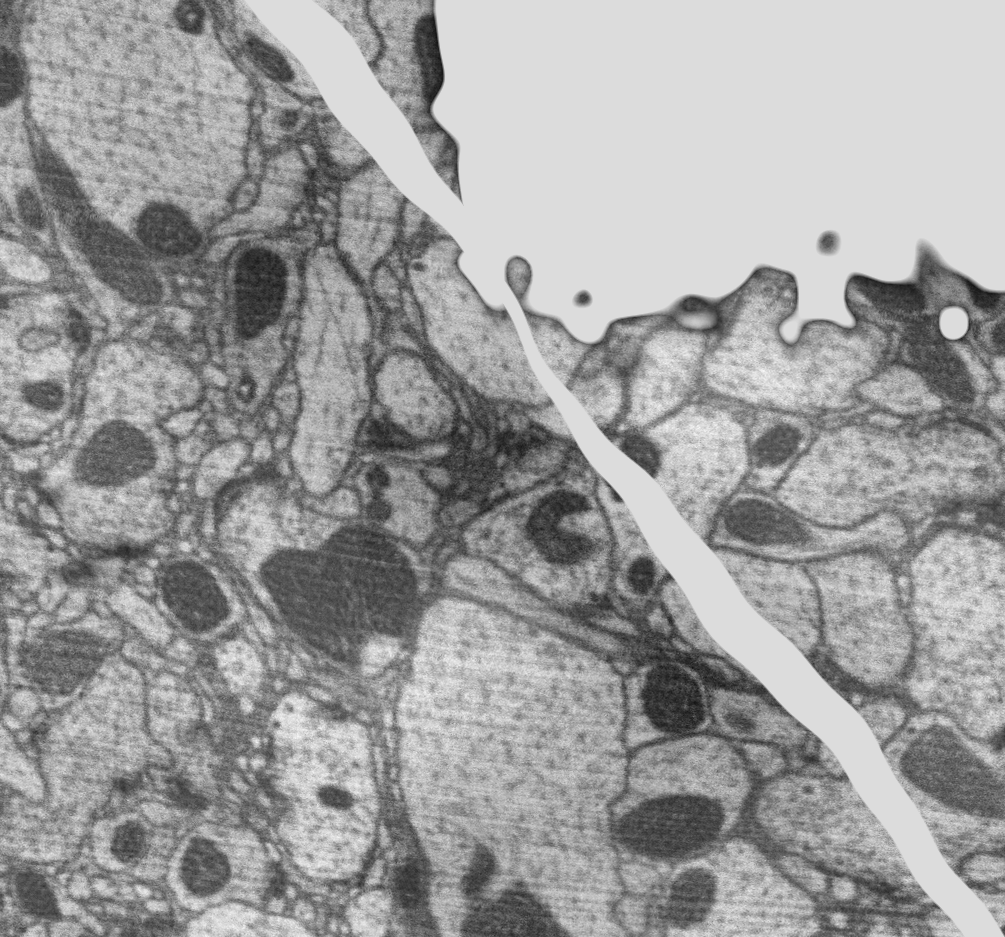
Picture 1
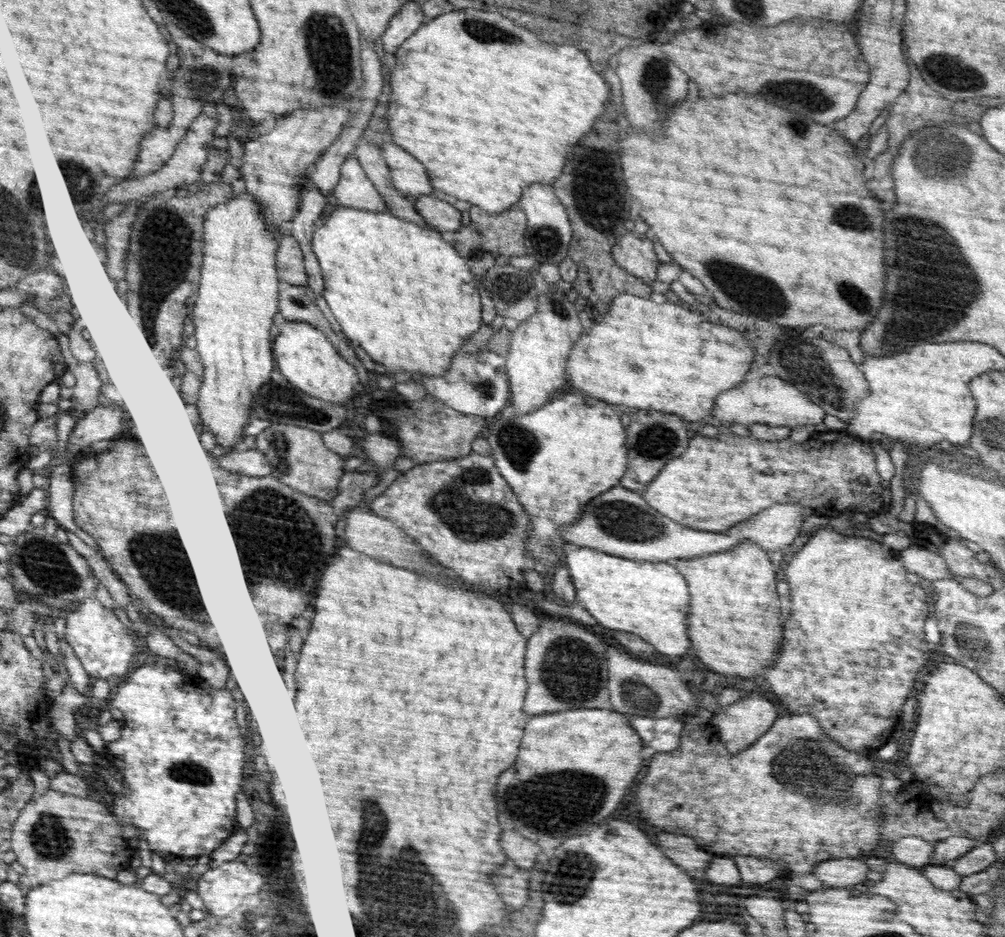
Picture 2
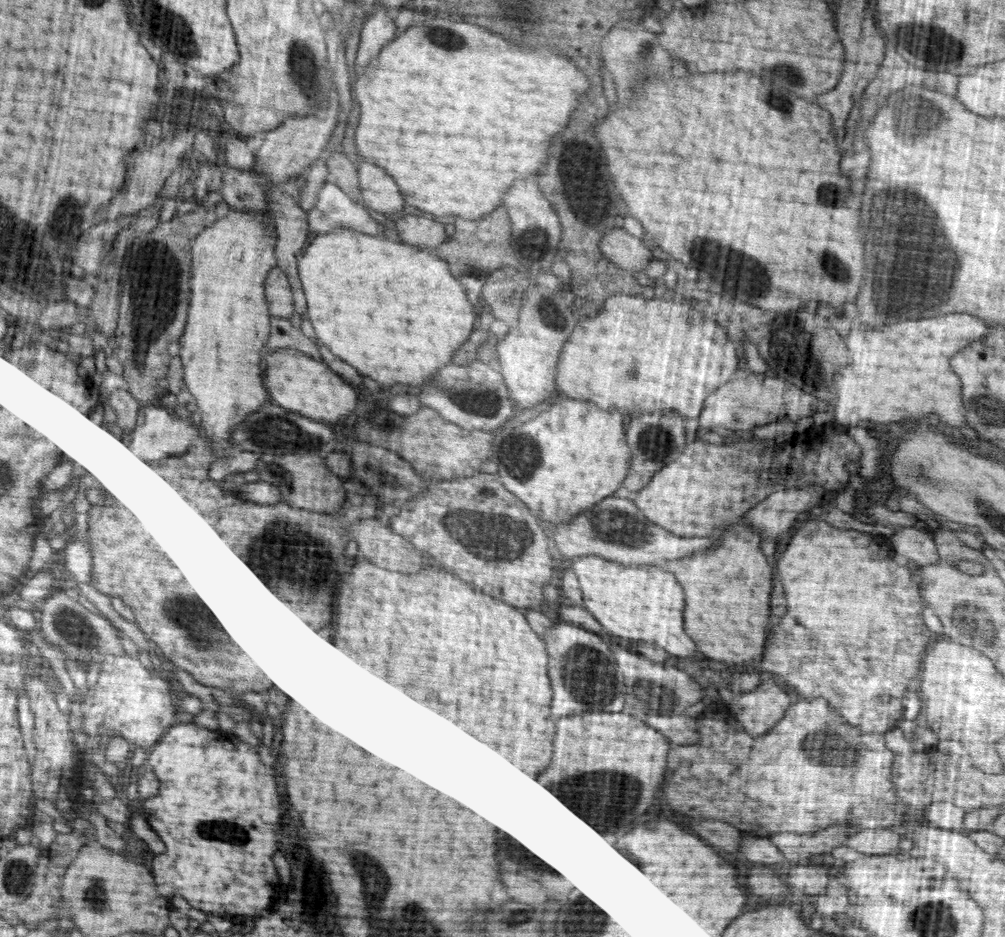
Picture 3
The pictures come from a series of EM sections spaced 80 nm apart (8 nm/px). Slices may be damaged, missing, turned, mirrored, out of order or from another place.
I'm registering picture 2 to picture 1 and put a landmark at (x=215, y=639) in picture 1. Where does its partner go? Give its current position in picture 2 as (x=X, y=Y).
(x=69, y=615)

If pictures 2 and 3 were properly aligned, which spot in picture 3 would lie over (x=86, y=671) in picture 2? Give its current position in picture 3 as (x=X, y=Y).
(x=122, y=732)

